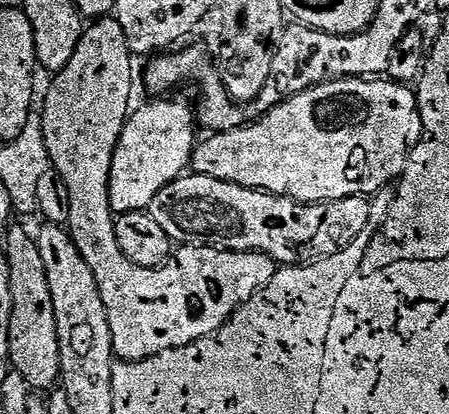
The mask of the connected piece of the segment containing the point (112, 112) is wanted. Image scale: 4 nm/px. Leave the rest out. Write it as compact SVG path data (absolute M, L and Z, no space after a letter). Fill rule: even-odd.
M108 19L96 26L98 35L85 37L86 61L80 61L82 69L78 69L82 73L80 94L75 97L61 94L46 97L50 111L46 115L47 126L44 129L44 137L54 147L68 144L68 159L66 160L65 153L60 151L54 155L54 161L57 166L64 164L65 172L61 174L60 179L68 179L64 185L72 187L71 193L74 193L74 196L68 199L70 204L68 223L69 226L72 225L70 233L74 244L79 246L79 253L85 259L86 265L99 281L99 289L106 309L142 309L142 313L136 313L136 315L106 313L115 358L123 357L123 362L133 363L143 361L145 357L155 357L157 353L163 353L169 349L190 345L193 341L199 341L205 337L211 337L221 325L226 324L233 317L235 311L241 309L245 302L274 278L276 262L262 253L232 253L229 250L213 249L207 245L183 245L173 254L172 259L165 262L166 271L158 271L158 268L141 268L134 265L122 253L114 251L111 245L115 240L114 221L109 206L109 169L115 147L118 145L119 135L130 113L128 95L132 89L132 63L130 61L132 54L126 46L126 36L117 20ZM194 311L200 311L200 319L190 319Z

